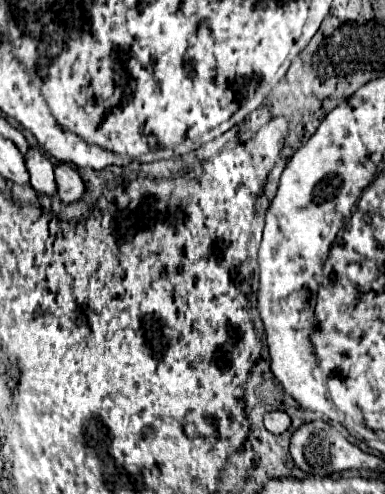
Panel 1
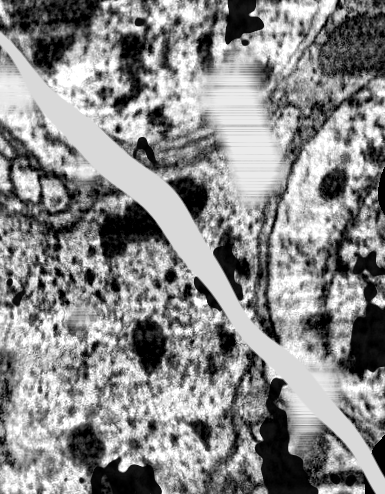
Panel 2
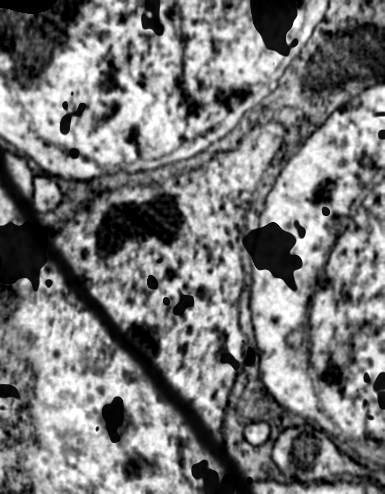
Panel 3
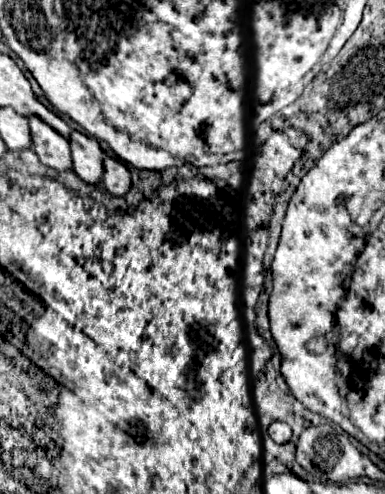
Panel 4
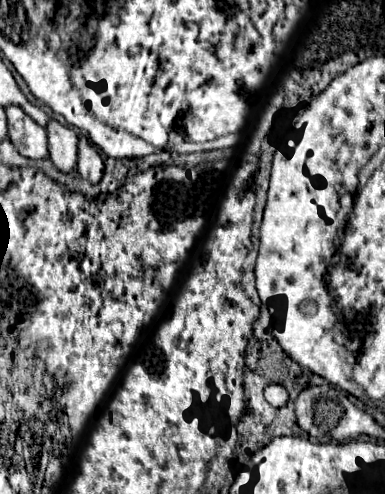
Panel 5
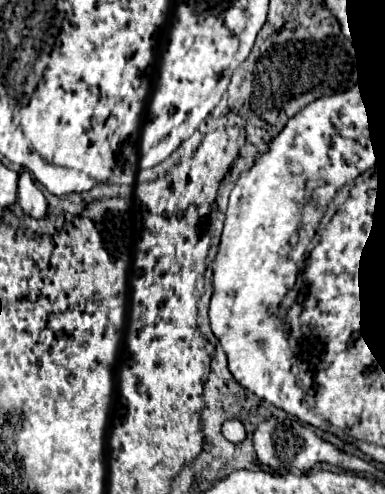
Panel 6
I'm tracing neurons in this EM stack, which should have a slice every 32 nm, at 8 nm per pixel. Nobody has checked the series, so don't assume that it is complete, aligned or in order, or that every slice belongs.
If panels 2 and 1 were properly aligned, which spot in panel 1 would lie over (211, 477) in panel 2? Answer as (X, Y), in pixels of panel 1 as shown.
(221, 467)

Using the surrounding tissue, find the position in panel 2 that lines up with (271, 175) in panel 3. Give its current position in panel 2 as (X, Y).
(290, 159)

